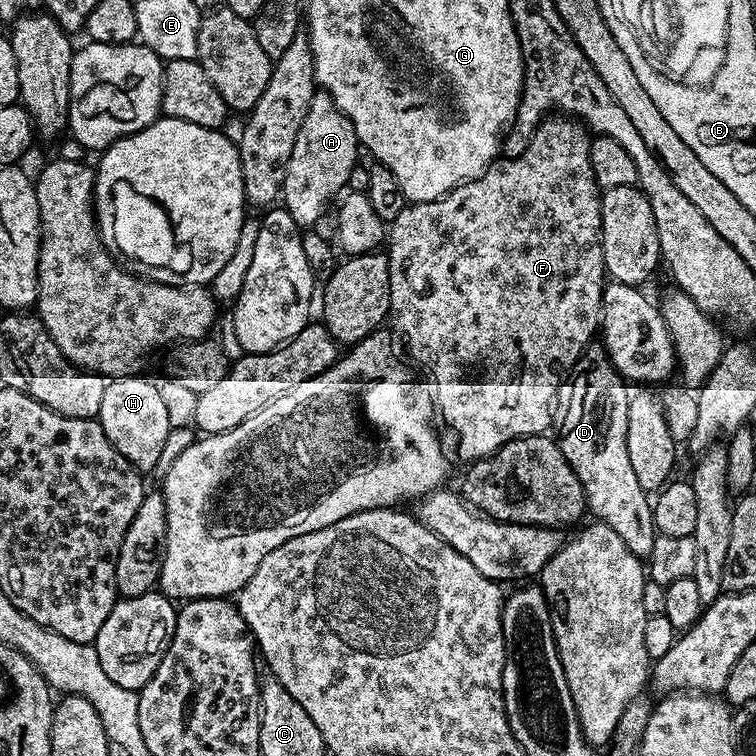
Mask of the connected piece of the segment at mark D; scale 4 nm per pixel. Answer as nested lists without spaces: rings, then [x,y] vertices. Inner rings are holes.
[[[593,342],[584,349],[584,352],[576,361],[574,369],[575,375],[571,377],[570,383],[565,382],[560,386],[560,394],[556,397],[554,405],[554,416],[558,421],[558,428],[560,424],[560,436],[558,435],[558,443],[562,454],[566,458],[566,462],[570,462],[570,466],[574,470],[574,474],[578,478],[578,482],[582,482],[582,490],[584,491],[584,502],[589,513],[593,512],[595,519],[599,523],[610,526],[610,530],[614,530],[614,534],[618,534],[622,538],[622,542],[626,542],[626,546],[631,550],[635,556],[641,558],[648,558],[654,549],[654,542],[658,535],[656,527],[654,526],[654,514],[652,513],[653,501],[650,499],[649,493],[642,490],[641,484],[638,482],[637,476],[634,474],[634,469],[630,467],[630,454],[626,450],[626,430],[628,429],[628,401],[630,399],[630,391],[628,392],[629,385],[621,378],[616,372],[616,367],[609,362],[608,354],[604,351],[599,343]]]

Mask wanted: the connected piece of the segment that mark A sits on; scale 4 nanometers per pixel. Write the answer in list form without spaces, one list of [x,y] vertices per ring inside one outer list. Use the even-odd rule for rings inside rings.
[[[318,90],[312,96],[306,118],[298,126],[294,150],[284,167],[282,206],[302,230],[312,230],[324,216],[328,203],[345,191],[350,174],[358,167],[358,141],[352,123],[338,110],[327,92]]]

